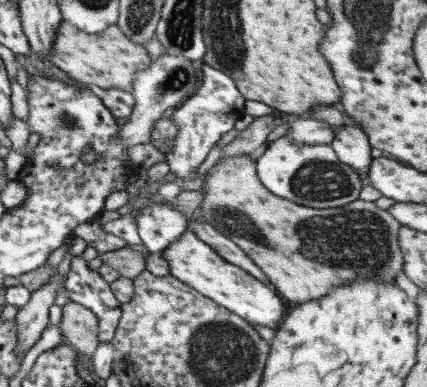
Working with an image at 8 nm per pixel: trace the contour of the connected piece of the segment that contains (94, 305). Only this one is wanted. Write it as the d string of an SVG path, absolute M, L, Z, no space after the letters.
M72 258L65 290L68 298L89 308L98 319L98 340L112 340L121 317L123 305L99 271L92 271L85 258Z

